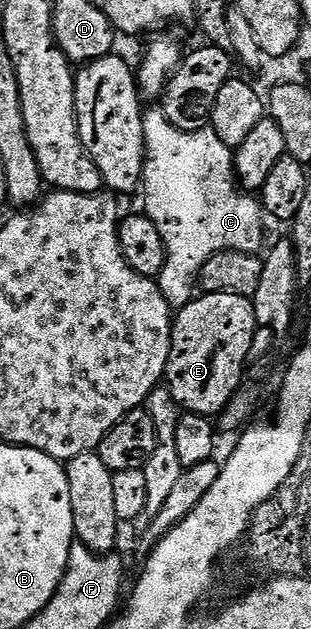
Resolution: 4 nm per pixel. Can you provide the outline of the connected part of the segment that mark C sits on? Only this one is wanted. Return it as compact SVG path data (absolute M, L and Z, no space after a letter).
M157 106L148 109L144 117L143 212L155 222L163 234L163 246L167 246L167 262L156 282L170 309L180 310L194 299L203 266L215 254L262 251L267 220L260 199L242 190L235 179L234 149L228 148L212 127L184 132L171 126Z

